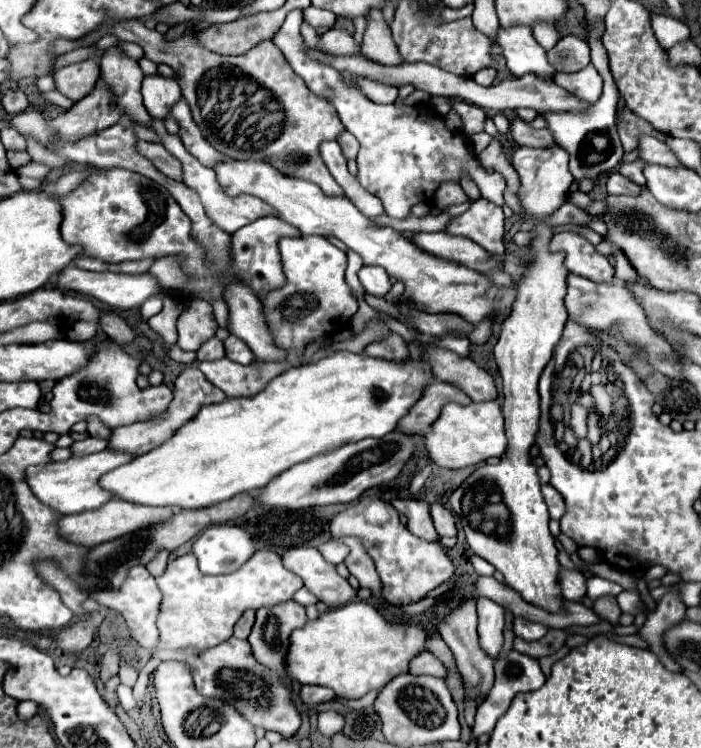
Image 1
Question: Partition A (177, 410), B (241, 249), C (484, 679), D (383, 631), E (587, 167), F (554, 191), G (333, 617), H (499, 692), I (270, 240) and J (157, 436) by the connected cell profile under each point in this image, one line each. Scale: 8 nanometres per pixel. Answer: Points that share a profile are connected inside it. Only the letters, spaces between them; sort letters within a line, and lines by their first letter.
A J
B I
C
D G
E
F
H

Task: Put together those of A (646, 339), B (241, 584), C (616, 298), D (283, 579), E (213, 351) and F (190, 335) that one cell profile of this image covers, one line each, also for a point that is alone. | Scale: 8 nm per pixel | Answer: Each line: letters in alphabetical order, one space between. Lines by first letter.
A C
B D
E
F

